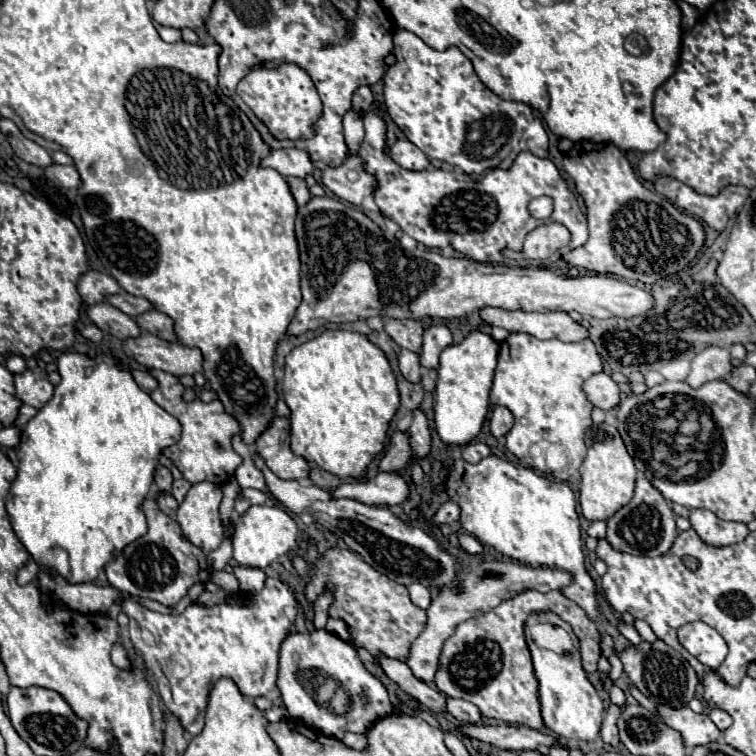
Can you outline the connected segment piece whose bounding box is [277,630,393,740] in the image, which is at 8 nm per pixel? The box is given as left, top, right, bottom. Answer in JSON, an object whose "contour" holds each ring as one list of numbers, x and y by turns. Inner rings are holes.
{"contour":[[313,630,307,634,289,634,279,652,279,678,277,686,283,696,283,704,289,710,293,718,299,718,307,726,331,736,331,738,343,738,347,732,357,732,363,734,367,732,379,718,387,716,393,712,393,706,389,702,389,692,385,684,375,678,359,660,357,650,353,644,341,640,339,636,327,632,327,630],[327,654,327,656,325,656],[357,658,357,660,353,660],[307,668,309,672,325,672,329,674,335,682,339,682,351,696,351,708,343,716,333,714,329,708,319,706,313,700,313,694,305,688,305,682,299,680,299,672]]}

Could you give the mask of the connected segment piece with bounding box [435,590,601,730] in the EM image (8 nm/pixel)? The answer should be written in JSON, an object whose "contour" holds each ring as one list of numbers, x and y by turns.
{"contour":[[527,590,515,598,509,598,507,602,501,602,487,614,469,618,457,626,455,634,445,642,439,658,439,670,435,674,437,688,451,698,469,700,489,720,541,730,543,718,537,700,537,680,533,676,531,654,523,636,523,624,533,610,553,610,565,622,569,622,581,642,583,668,587,672,597,670,597,660,601,658,599,624,587,618,585,610,565,598,561,592,543,594,537,590]]}

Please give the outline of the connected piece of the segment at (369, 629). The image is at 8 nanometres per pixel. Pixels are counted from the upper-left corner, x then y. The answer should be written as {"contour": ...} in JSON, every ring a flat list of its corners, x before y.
{"contour":[[329,548,319,556,317,572,307,584,305,594,309,604,325,590,325,584,333,584,335,600,329,608,329,616,343,618,353,630,353,644,367,648,371,654,387,654,401,662,407,662,407,654,415,638,423,632,425,610,417,608,409,600,409,592,403,584,393,582,385,574,373,570,359,554,343,548]]}

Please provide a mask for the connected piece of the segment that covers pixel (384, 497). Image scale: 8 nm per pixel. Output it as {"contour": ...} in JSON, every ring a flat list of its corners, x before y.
{"contour":[[379,472,373,480,363,480,355,484,343,484,335,492,337,498,353,498,371,506,393,506,401,504,409,496,411,484,401,474]]}

